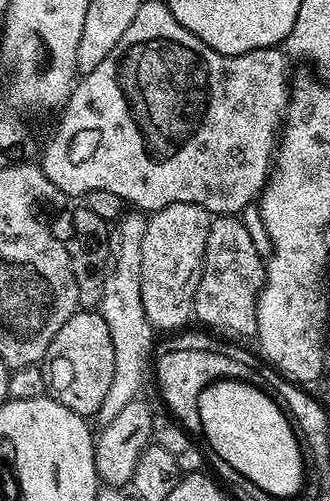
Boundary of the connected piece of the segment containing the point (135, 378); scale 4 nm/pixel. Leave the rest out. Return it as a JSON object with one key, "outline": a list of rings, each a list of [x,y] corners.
{"outline":[[[130,213],[115,220],[108,232],[112,258],[98,310],[110,329],[110,341],[114,341],[114,381],[110,381],[106,401],[102,401],[98,412],[101,424],[114,421],[114,417],[141,394],[140,386],[144,383],[144,374],[147,371],[149,374],[158,343],[157,332],[142,307],[142,237],[147,231],[147,218],[140,213]]]}

